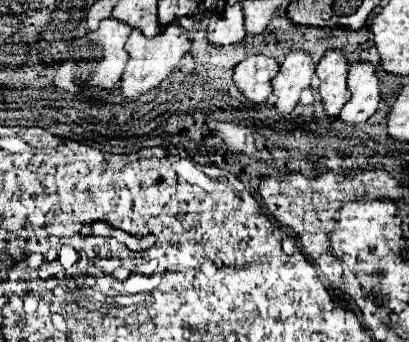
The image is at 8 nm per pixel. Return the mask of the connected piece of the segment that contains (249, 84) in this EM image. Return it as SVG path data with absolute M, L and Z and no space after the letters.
M254 54L234 68L234 84L238 86L246 100L250 100L252 104L262 104L272 94L270 80L276 74L278 74L276 60L264 54Z

